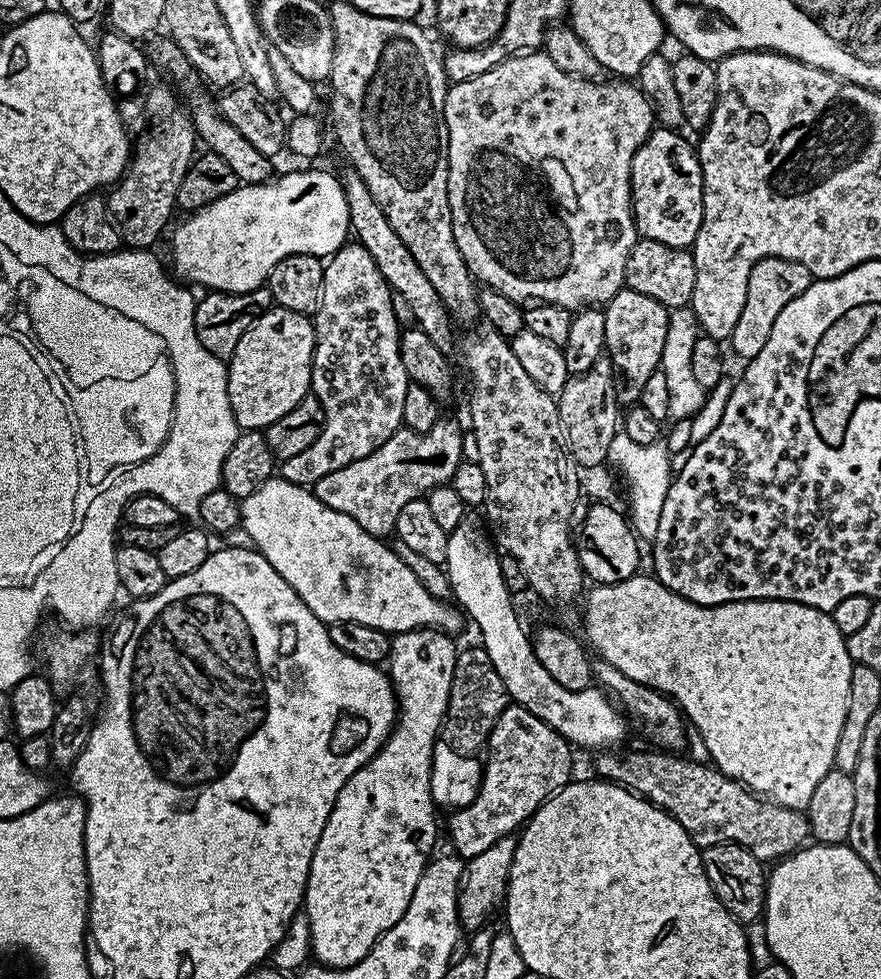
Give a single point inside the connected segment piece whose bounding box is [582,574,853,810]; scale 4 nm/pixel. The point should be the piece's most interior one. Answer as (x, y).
(765, 682)

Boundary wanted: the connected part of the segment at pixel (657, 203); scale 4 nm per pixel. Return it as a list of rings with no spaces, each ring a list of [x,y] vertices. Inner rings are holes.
[[[663,126],[657,127],[648,136],[648,141],[634,154],[632,163],[632,217],[636,231],[643,239],[663,242],[666,246],[691,249],[698,238],[698,230],[704,217],[704,179],[699,151],[680,136],[679,131]]]

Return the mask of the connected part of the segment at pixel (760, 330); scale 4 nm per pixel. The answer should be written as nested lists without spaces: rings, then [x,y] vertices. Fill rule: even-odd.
[[[771,256],[753,266],[750,270],[750,282],[746,282],[746,303],[742,305],[742,314],[738,314],[738,322],[730,337],[730,345],[741,356],[741,361],[754,359],[762,346],[766,346],[766,338],[770,338],[770,330],[778,314],[782,314],[783,308],[794,302],[794,298],[798,298],[802,290],[809,288],[813,279],[810,270],[806,270],[806,266],[795,260],[779,260]]]

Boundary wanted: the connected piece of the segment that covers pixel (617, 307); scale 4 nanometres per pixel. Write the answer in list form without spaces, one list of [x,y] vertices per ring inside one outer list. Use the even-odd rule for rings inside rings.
[[[625,286],[603,305],[602,311],[606,318],[604,350],[616,375],[616,398],[621,405],[632,406],[639,401],[650,374],[660,367],[670,310],[662,306],[662,302],[654,302],[654,298],[649,298],[647,294],[638,294],[638,290]]]

